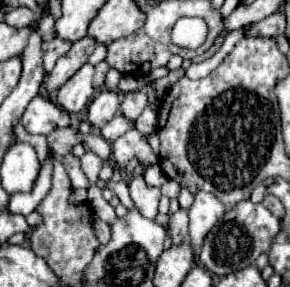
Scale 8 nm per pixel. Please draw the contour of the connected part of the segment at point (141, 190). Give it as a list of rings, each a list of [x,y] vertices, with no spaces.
[[[137,176],[131,184],[129,184],[129,192],[131,198],[135,202],[135,206],[141,210],[141,214],[145,218],[155,218],[157,216],[157,206],[159,206],[159,188],[147,188],[143,176]]]

